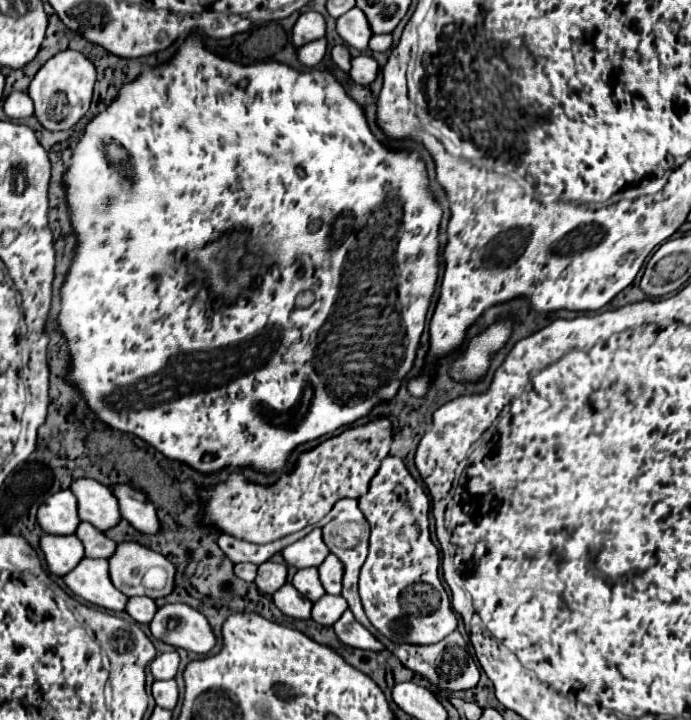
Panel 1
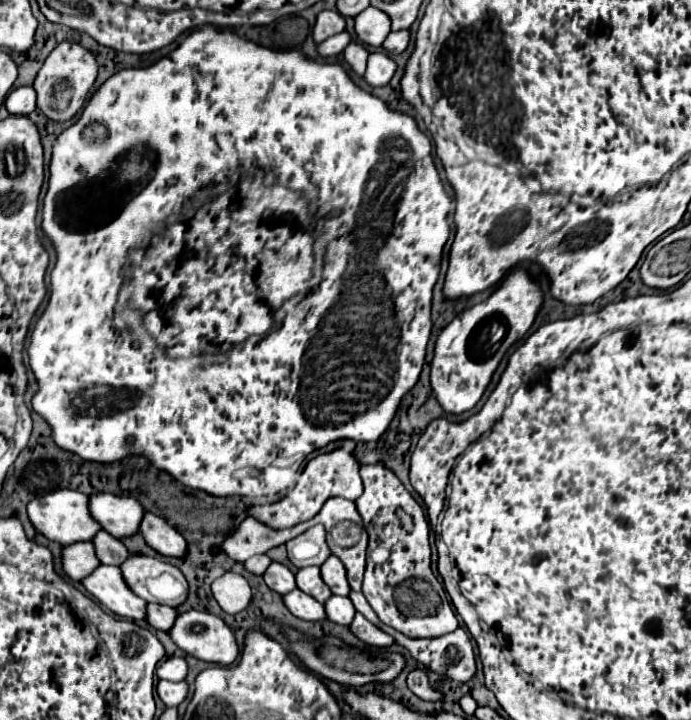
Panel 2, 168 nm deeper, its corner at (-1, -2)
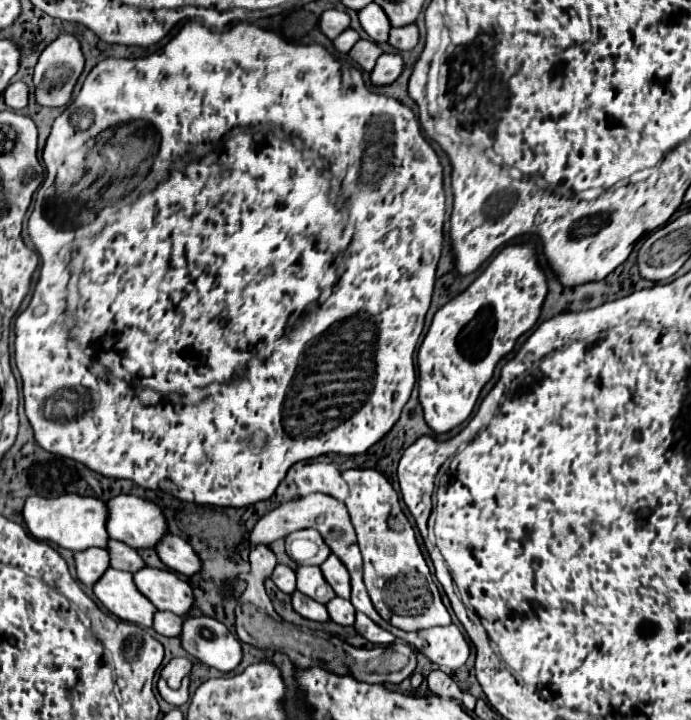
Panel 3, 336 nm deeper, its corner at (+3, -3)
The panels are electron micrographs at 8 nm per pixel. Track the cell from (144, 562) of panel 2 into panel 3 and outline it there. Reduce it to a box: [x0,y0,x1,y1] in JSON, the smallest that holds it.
[133,567,193,615]

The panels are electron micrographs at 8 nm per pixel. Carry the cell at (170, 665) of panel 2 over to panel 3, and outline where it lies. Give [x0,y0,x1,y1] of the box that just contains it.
[161,657,193,689]

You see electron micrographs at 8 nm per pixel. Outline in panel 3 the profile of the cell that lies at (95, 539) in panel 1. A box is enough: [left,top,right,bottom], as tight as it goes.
[109,539,145,573]

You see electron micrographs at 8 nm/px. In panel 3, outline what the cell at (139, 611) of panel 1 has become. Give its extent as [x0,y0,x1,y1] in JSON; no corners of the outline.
[153,611,183,637]

